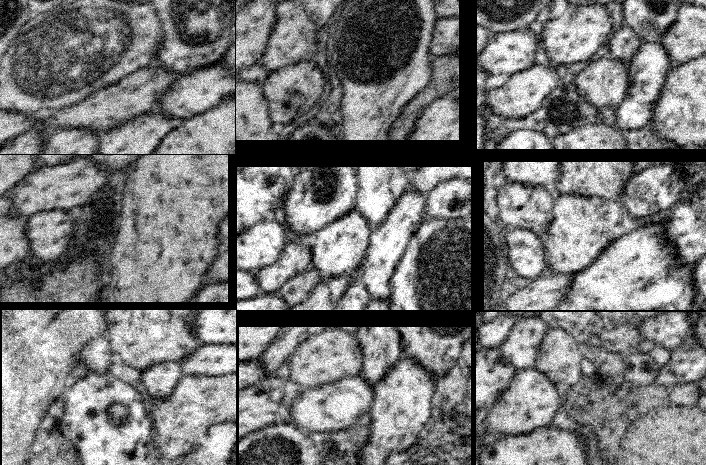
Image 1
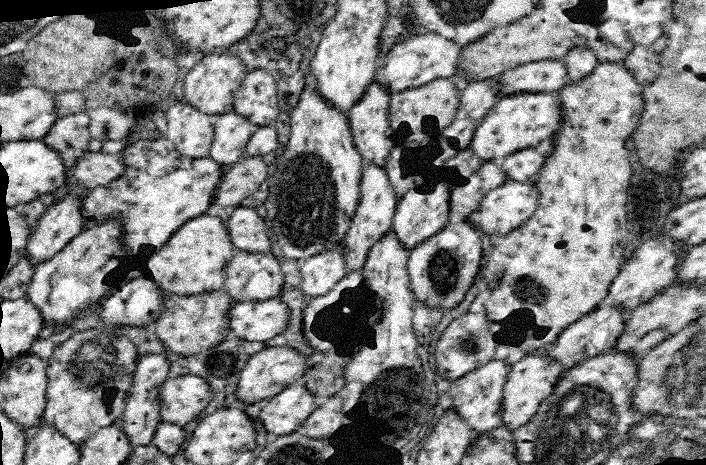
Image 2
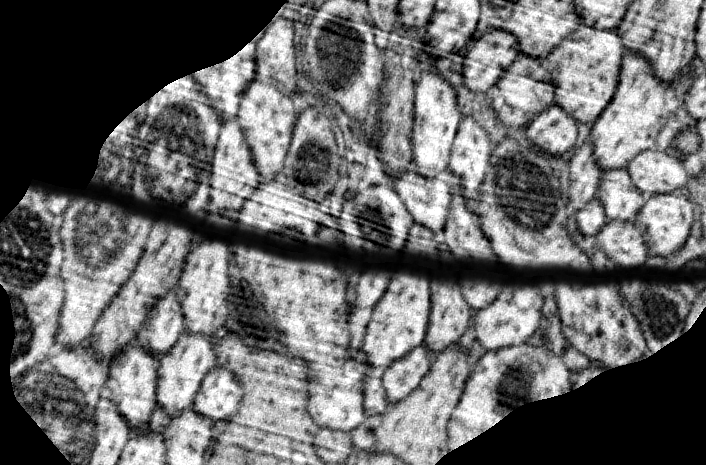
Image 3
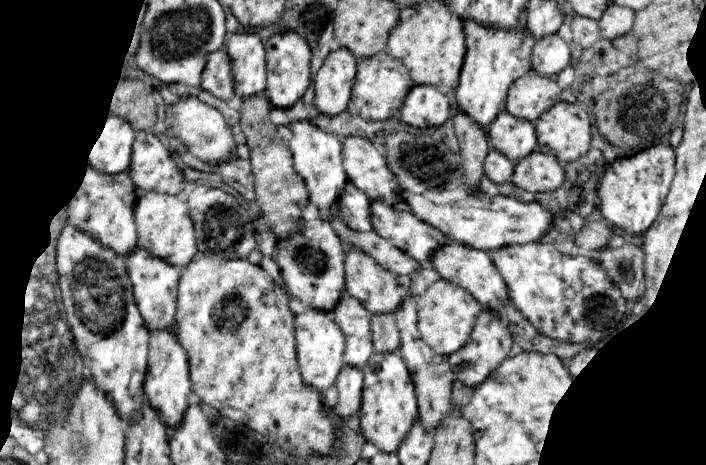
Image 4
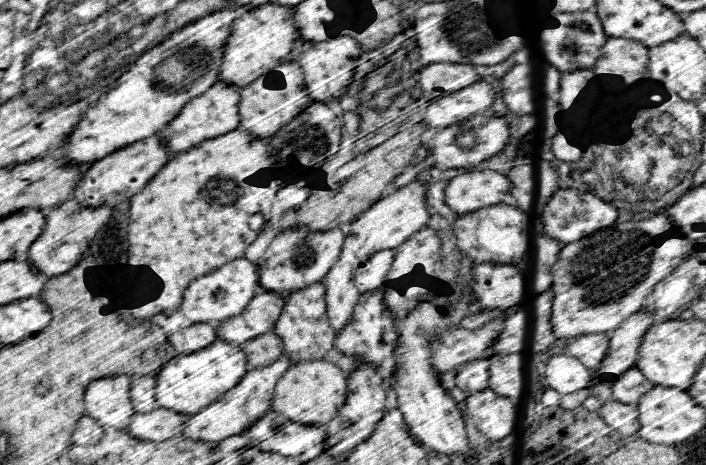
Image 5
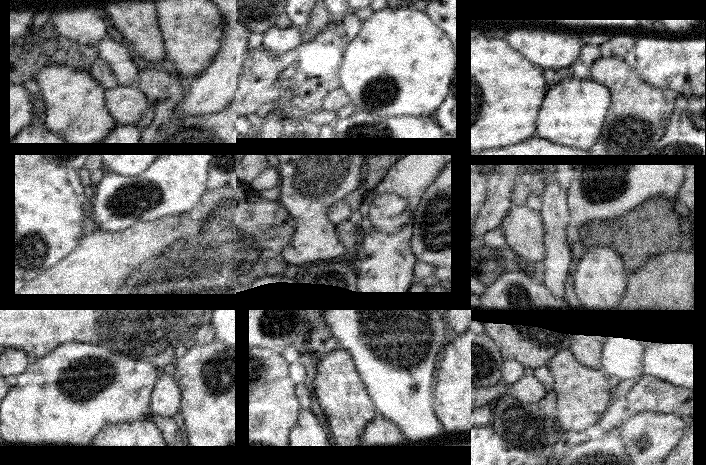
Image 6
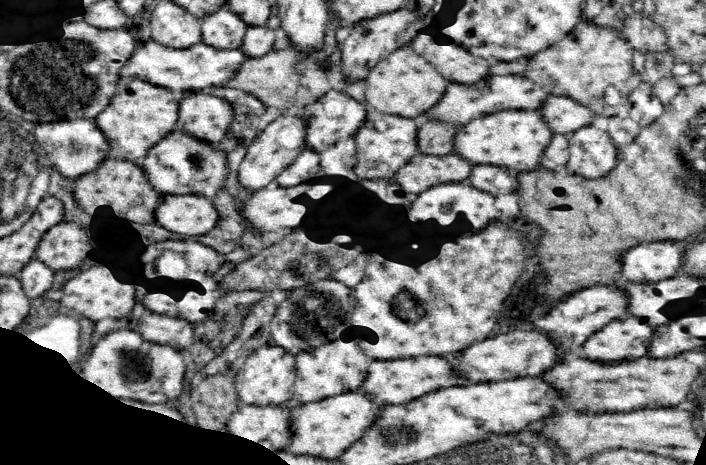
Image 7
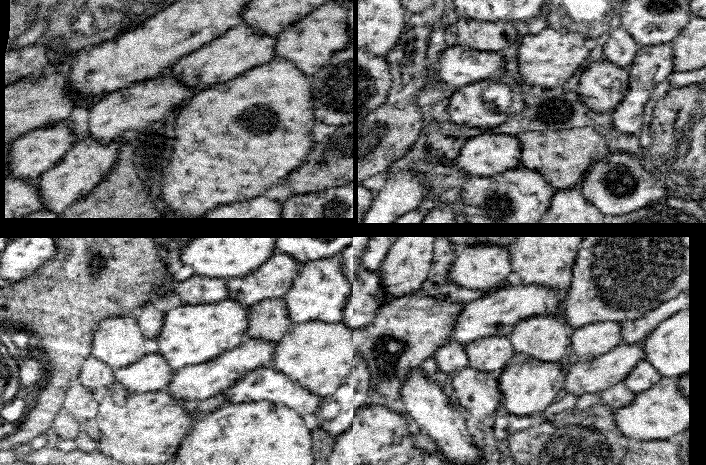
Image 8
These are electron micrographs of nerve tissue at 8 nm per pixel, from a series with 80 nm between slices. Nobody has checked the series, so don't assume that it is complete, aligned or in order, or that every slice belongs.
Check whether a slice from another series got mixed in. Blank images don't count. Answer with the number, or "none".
6

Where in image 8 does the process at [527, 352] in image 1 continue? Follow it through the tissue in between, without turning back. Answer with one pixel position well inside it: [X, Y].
[493, 354]

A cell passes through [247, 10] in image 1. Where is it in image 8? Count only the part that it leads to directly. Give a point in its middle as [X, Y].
[245, 47]

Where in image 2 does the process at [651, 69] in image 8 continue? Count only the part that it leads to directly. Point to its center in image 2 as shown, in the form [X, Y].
[139, 417]

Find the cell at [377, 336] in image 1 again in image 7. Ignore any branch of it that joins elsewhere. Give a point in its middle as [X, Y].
[368, 41]

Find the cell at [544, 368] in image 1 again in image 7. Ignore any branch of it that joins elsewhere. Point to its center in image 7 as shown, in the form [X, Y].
[173, 25]

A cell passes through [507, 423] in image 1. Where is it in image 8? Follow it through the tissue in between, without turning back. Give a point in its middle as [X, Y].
[530, 386]

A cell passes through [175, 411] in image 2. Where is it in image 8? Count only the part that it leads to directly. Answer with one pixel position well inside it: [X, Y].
[603, 86]

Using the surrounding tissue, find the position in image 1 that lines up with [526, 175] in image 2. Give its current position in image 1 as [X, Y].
[217, 259]

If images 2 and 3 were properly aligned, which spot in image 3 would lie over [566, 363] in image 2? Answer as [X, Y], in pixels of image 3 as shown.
[217, 202]

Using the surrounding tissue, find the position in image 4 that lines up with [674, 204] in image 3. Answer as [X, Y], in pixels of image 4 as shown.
[566, 114]

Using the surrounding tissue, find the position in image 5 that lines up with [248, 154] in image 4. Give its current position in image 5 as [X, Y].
[383, 140]

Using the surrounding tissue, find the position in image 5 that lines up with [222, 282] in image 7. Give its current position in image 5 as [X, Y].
[408, 143]

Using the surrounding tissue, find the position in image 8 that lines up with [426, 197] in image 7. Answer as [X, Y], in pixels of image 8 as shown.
[269, 250]

